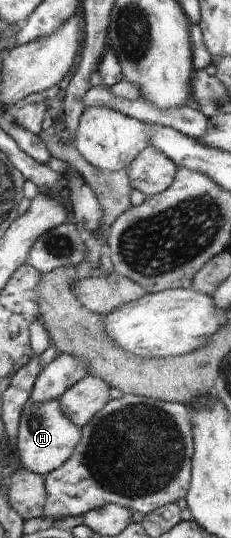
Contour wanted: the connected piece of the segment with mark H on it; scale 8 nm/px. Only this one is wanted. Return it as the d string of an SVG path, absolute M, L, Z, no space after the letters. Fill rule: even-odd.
M58 398L37 404L26 402L22 408L18 435L17 453L20 465L35 474L44 475L58 469L72 455L78 445L82 428L63 412Z

